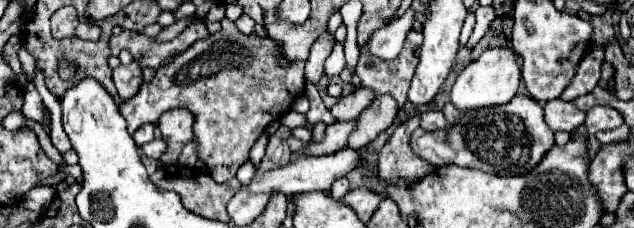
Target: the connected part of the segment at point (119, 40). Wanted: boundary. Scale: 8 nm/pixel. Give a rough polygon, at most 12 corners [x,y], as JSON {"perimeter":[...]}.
{"perimeter":[[194,22],[174,40],[160,44],[138,32],[122,30],[110,48],[128,48],[142,66],[158,68],[210,32]]}

